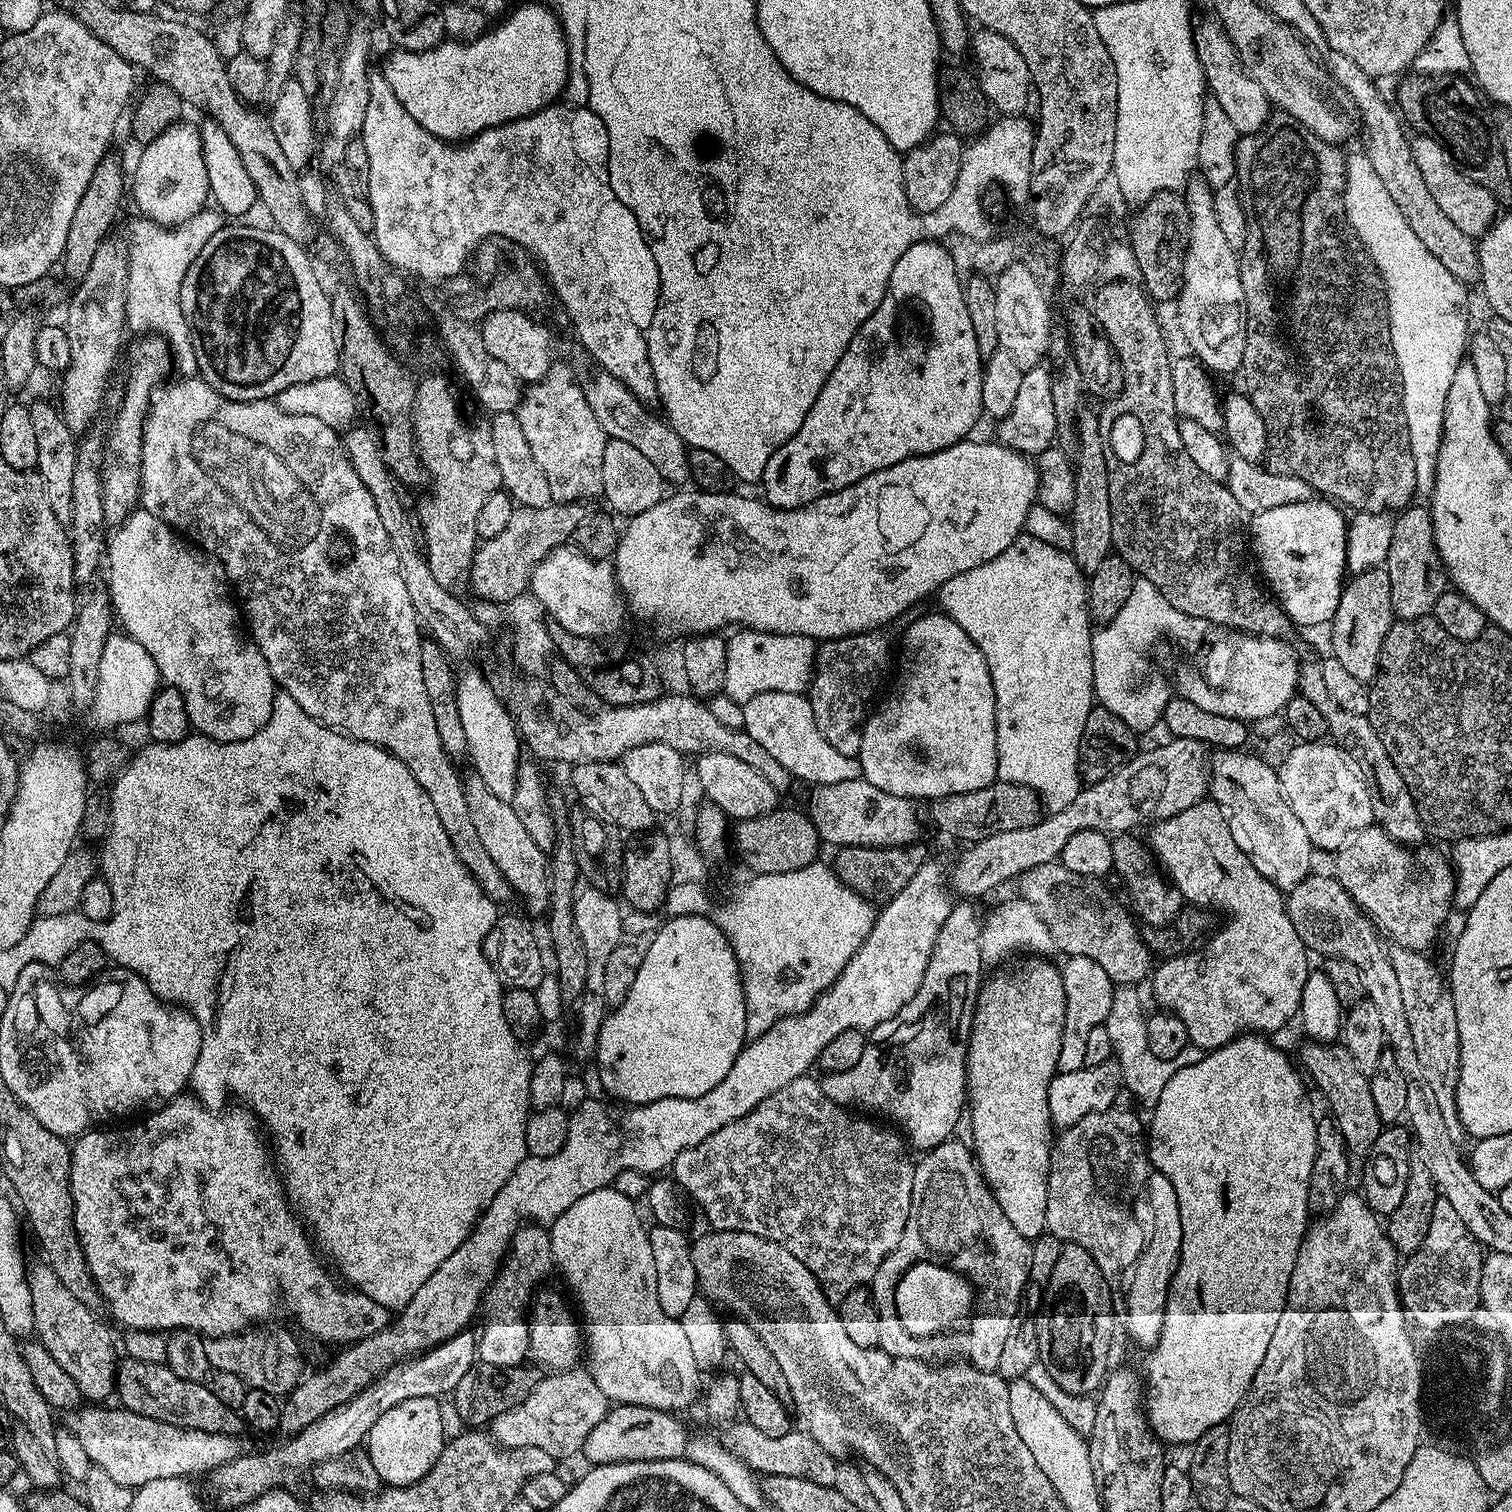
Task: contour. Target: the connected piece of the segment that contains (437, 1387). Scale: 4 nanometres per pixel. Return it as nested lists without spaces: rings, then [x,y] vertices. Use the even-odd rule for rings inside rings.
[[[465,1330],[434,1346],[429,1352],[419,1356],[408,1356],[394,1366],[390,1366],[374,1382],[370,1382],[357,1396],[350,1398],[342,1406],[334,1406],[330,1414],[322,1414],[315,1422],[310,1422],[301,1432],[284,1438],[281,1444],[268,1448],[265,1452],[241,1454],[234,1462],[223,1464],[207,1473],[206,1480],[218,1501],[228,1510],[235,1510],[246,1502],[252,1502],[262,1494],[279,1489],[287,1476],[295,1472],[307,1473],[316,1464],[324,1464],[330,1459],[348,1451],[359,1449],[365,1443],[371,1427],[386,1410],[410,1398],[447,1397],[462,1382],[466,1370],[478,1360],[478,1336],[475,1331]]]

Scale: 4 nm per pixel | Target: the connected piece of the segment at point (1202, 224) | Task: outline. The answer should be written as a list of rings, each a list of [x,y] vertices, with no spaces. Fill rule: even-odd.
[[[1193,178],[1182,192],[1188,207],[1188,239],[1184,249],[1180,295],[1174,301],[1180,332],[1193,348],[1195,359],[1214,372],[1232,372],[1244,363],[1244,339],[1248,315],[1240,277],[1237,249],[1226,242],[1222,226],[1214,214],[1214,189],[1204,178]],[[1204,363],[1204,364],[1203,364]]]

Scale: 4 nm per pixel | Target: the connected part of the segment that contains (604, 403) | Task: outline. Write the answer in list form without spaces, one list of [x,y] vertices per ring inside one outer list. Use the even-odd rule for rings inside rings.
[[[596,370],[596,373],[589,378],[588,384],[583,385],[586,394],[586,402],[590,402],[590,410],[594,410],[594,418],[602,426],[604,435],[622,442],[630,442],[630,446],[642,450],[654,466],[658,466],[658,474],[669,485],[680,486],[683,480],[689,479],[688,474],[688,454],[689,447],[684,443],[684,439],[668,425],[667,419],[655,416],[651,412],[649,405],[643,400],[639,400],[633,392],[618,378],[614,378],[610,373],[603,370]]]

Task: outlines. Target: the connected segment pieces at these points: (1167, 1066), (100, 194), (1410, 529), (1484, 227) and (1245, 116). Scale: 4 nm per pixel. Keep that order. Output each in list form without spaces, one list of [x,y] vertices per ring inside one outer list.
[[[1120,986],[1113,991],[1110,1014],[1103,1025],[1109,1031],[1109,1040],[1112,1043],[1116,1065],[1120,1068],[1123,1087],[1137,1105],[1145,1104],[1145,1109],[1151,1110],[1156,1107],[1158,1098],[1162,1098],[1166,1082],[1174,1078],[1176,1071],[1186,1066],[1194,1066],[1194,1062],[1202,1062],[1206,1052],[1203,1048],[1195,1048],[1193,1044],[1188,1044],[1176,1060],[1154,1058],[1154,1054],[1150,1054],[1146,1046],[1146,1012],[1140,1009],[1140,996],[1136,991],[1132,986]]]
[[[112,154],[105,155],[98,162],[90,182],[86,186],[86,194],[82,194],[82,202],[78,202],[78,210],[74,210],[74,218],[70,221],[70,234],[66,234],[66,246],[62,257],[62,269],[68,276],[79,278],[94,262],[94,254],[98,254],[98,246],[107,240],[120,210],[120,203],[126,200],[126,172]]]
[[[1409,506],[1392,520],[1392,537],[1386,567],[1390,574],[1390,598],[1393,613],[1401,620],[1413,620],[1431,613],[1434,602],[1449,587],[1448,571],[1444,568],[1434,542],[1432,514],[1427,507]]]
[[[1416,134],[1411,137],[1410,143],[1414,162],[1418,162],[1418,170],[1421,171],[1434,202],[1438,202],[1442,214],[1446,214],[1446,218],[1450,218],[1450,222],[1454,222],[1454,226],[1458,226],[1462,234],[1473,238],[1483,236],[1498,219],[1498,202],[1494,194],[1490,194],[1486,186],[1478,186],[1478,182],[1471,180],[1439,140]]]
[[[1212,18],[1195,25],[1195,52],[1198,54],[1199,64],[1203,68],[1204,80],[1211,95],[1218,100],[1221,107],[1231,119],[1239,135],[1252,135],[1264,127],[1272,114],[1272,103],[1262,90],[1258,82],[1246,70],[1241,56],[1236,53],[1228,35],[1219,23]]]

